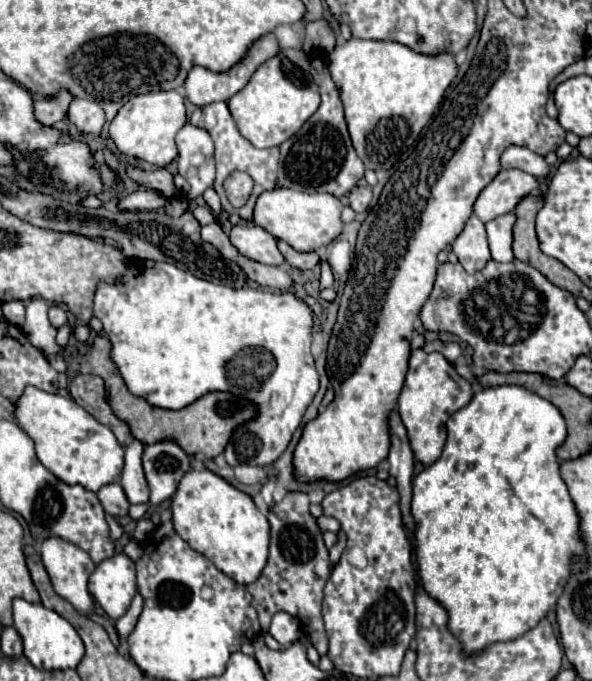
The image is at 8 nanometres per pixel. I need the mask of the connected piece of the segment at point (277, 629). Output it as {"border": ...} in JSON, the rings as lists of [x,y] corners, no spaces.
{"border":[[[279,612],[279,614],[273,616],[269,634],[271,634],[277,642],[281,642],[283,646],[293,644],[293,642],[299,638],[299,634],[301,634],[299,620],[293,618],[293,616],[287,614],[287,612]]]}

